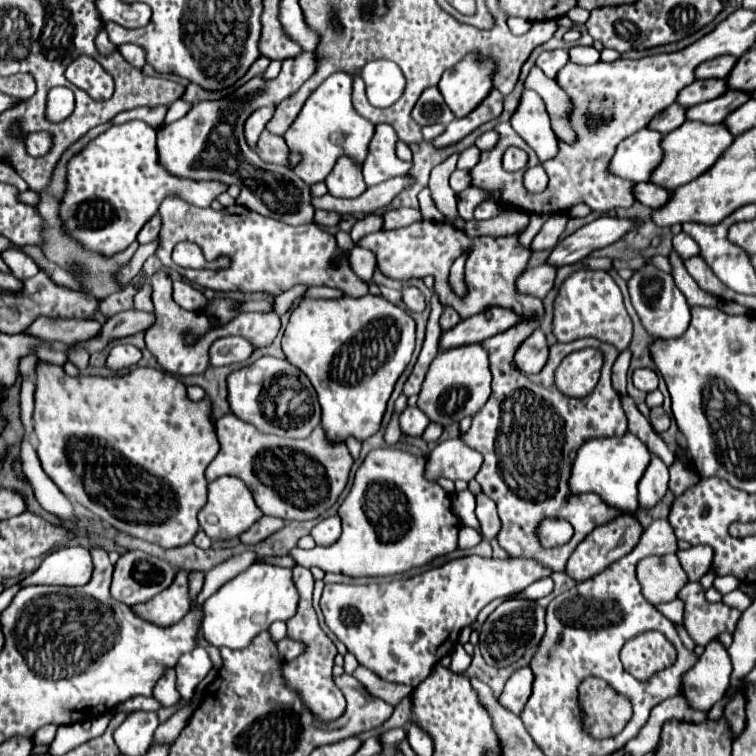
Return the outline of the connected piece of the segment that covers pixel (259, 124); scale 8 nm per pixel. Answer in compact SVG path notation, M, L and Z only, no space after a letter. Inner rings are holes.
M258 108L256 112L252 112L250 116L248 116L248 120L246 120L246 124L244 124L244 136L246 136L246 144L250 146L250 148L254 148L256 146L256 142L258 142L258 136L260 136L260 132L264 130L264 126L266 126L266 122L272 118L272 114L274 114L274 108Z

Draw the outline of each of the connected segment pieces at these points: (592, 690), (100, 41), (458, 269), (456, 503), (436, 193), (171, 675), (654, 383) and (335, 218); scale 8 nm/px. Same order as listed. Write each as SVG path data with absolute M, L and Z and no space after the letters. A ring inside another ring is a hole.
M586 678L578 686L578 706L586 734L598 740L616 736L632 718L630 702L600 678Z
M100 28L100 30L98 30L98 36L96 36L94 42L96 42L98 52L104 54L104 56L108 56L108 54L112 54L112 52L116 50L116 46L110 44L110 38L108 38L108 34L106 34L106 28Z
M467 254L458 257L450 269L449 282L458 296L466 294L466 284L464 282L464 269Z
M470 490L454 492L454 496L452 496L452 506L454 506L454 512L456 512L458 520L460 520L464 526L472 526L474 530L480 532L480 528L478 528L478 518L476 518L476 514L474 514L476 500L474 500L474 494L472 494Z
M452 154L444 162L434 166L434 170L430 174L432 198L434 198L436 206L438 206L438 210L444 214L444 220L448 224L454 224L454 220L460 216L458 206L456 206L456 194L448 184L448 176L454 172L456 162L458 162L458 154Z
M166 668L166 676L162 676L162 680L158 680L158 684L154 686L154 698L162 706L172 706L180 700L178 690L176 690L176 672L174 672L174 668Z
M640 368L640 370L634 370L634 386L642 392L652 392L658 388L658 374L652 370L652 368Z
M316 210L314 222L316 222L316 224L322 224L322 226L336 226L336 224L340 222L340 214L338 214L338 212L326 212L326 210Z

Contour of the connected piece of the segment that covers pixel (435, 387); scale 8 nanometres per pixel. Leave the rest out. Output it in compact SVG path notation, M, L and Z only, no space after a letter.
M480 344L439 352L430 364L422 390L418 394L418 408L426 412L430 422L436 422L446 428L466 416L474 416L482 408L482 404L486 404L490 396L490 380L492 376L488 368L488 354Z

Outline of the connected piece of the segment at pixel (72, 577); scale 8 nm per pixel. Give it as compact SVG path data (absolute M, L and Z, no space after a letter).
M66 546L50 552L40 568L20 580L20 586L28 584L60 584L82 586L92 576L92 558L84 546Z

